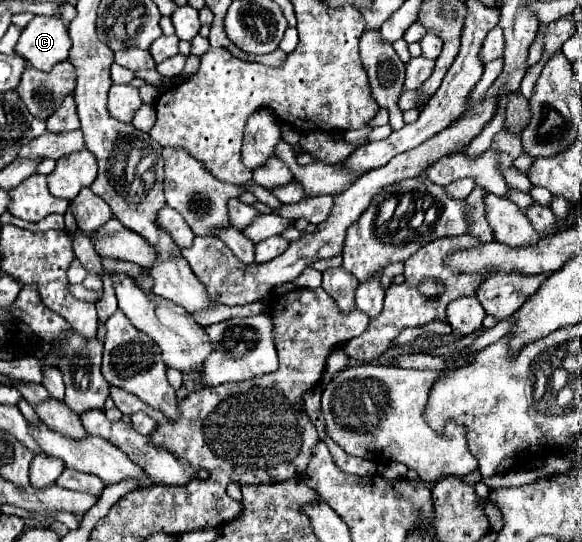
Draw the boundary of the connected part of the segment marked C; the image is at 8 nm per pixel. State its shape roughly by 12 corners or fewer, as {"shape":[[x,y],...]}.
{"shape":[[36,16],[16,54],[48,72],[68,58],[68,28]]}

